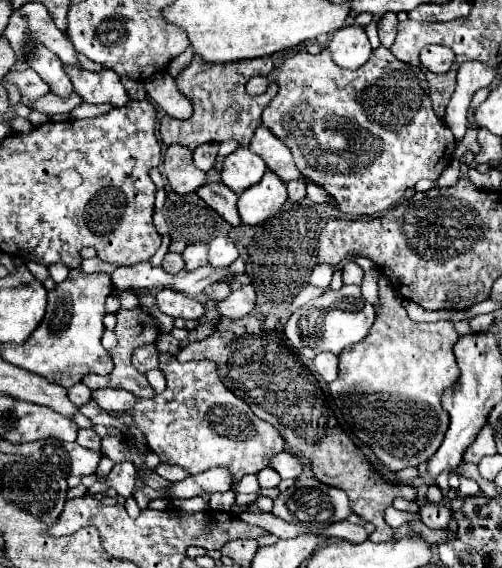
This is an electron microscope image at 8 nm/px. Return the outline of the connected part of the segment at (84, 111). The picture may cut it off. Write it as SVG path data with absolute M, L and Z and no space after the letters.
M81 102L81 106L77 106L75 110L71 110L69 118L89 118L89 116L99 116L99 114L105 114L109 112L109 104L103 104L103 106L93 106L93 104L87 104L87 102Z

